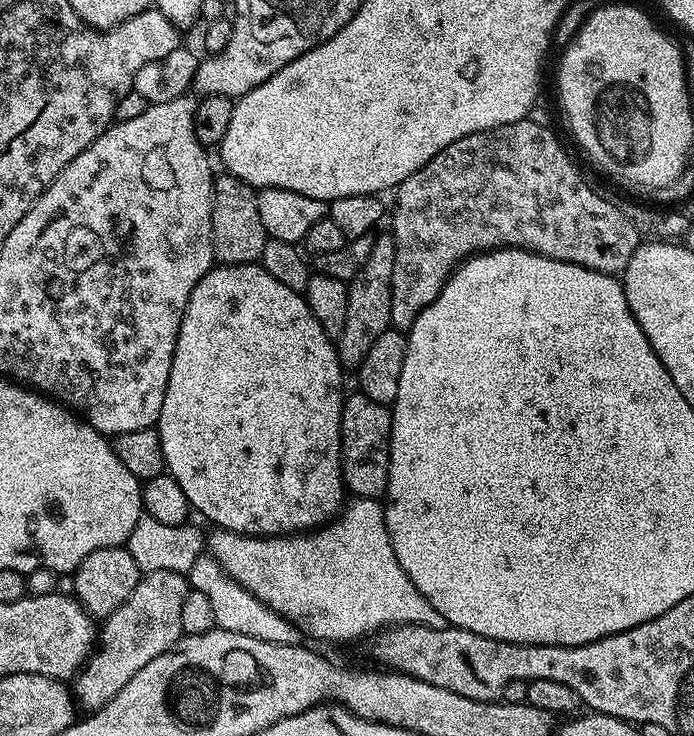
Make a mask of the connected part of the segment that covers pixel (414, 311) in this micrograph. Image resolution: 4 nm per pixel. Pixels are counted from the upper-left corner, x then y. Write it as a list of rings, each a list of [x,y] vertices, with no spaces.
[[[532,119],[466,134],[466,138],[450,142],[446,150],[434,154],[422,170],[410,174],[410,178],[395,189],[396,205],[390,208],[390,235],[396,243],[390,290],[391,327],[411,328],[418,314],[442,294],[453,272],[469,256],[498,248],[521,248],[558,262],[586,266],[607,276],[619,277],[626,270],[630,258],[634,258],[634,250],[642,243],[641,234],[626,218],[619,203],[611,204],[584,181],[559,138],[546,125]]]

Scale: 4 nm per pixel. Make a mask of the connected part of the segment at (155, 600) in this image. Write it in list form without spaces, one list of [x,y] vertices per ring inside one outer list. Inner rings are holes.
[[[158,570],[141,575],[134,594],[114,614],[103,617],[98,628],[98,647],[74,677],[74,699],[81,709],[95,710],[110,702],[146,662],[154,662],[158,654],[166,654],[178,643],[182,635],[182,601],[188,591],[189,577],[185,573]]]

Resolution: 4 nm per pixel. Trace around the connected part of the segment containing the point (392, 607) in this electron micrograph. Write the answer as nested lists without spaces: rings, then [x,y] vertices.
[[[353,499],[351,502],[345,503],[338,519],[331,526],[321,526],[315,530],[305,531],[303,534],[292,534],[292,544],[268,544],[268,548],[272,548],[272,560],[280,560],[280,564],[284,564],[284,560],[292,560],[292,564],[296,564],[296,560],[304,560],[304,584],[268,584],[268,600],[272,600],[273,611],[291,621],[293,627],[303,633],[305,637],[313,636],[316,640],[356,640],[359,636],[369,635],[368,637],[371,637],[385,628],[398,624],[421,624],[427,628],[449,627],[446,618],[442,618],[442,614],[438,614],[438,610],[434,610],[434,606],[430,606],[430,602],[426,602],[426,598],[422,598],[422,594],[418,594],[418,586],[414,586],[414,582],[410,582],[410,578],[406,578],[402,566],[398,566],[398,554],[394,554],[394,546],[390,542],[390,534],[386,530],[384,505],[379,499]]]

